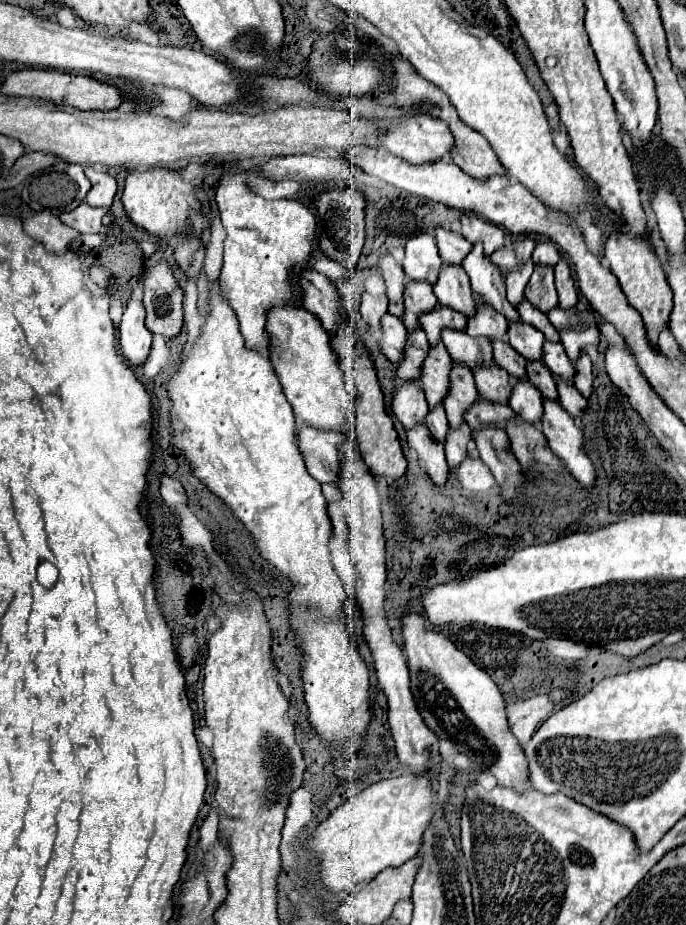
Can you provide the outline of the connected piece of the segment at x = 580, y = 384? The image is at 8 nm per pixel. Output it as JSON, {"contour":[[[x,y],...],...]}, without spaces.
{"contour":[[[581,352],[581,356],[575,362],[575,376],[573,376],[573,384],[575,388],[589,398],[593,392],[593,372],[591,372],[591,358],[587,356],[587,352]]]}

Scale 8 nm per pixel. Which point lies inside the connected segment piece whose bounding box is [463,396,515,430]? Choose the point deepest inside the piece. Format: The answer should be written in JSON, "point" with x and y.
{"point":[482,412]}

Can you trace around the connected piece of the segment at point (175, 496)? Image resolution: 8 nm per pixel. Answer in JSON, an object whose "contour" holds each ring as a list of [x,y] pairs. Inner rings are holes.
{"contour":[[[161,474],[161,496],[169,506],[187,502],[183,486],[177,480],[171,480],[167,474]]]}

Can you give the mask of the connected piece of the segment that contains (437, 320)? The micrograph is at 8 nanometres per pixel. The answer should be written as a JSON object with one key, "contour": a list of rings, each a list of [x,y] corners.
{"contour":[[[437,304],[431,312],[421,314],[419,324],[421,324],[423,332],[427,334],[427,340],[433,344],[433,340],[441,338],[443,328],[463,330],[465,324],[467,324],[467,318],[465,318],[465,314],[461,314],[461,312],[457,312],[457,310],[449,308],[449,306]]]}

